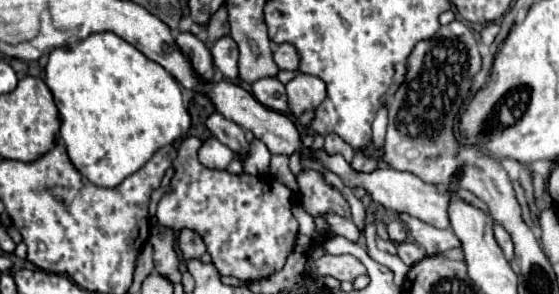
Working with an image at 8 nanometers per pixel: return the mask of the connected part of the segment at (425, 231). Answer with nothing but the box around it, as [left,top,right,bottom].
[399,215,461,255]

